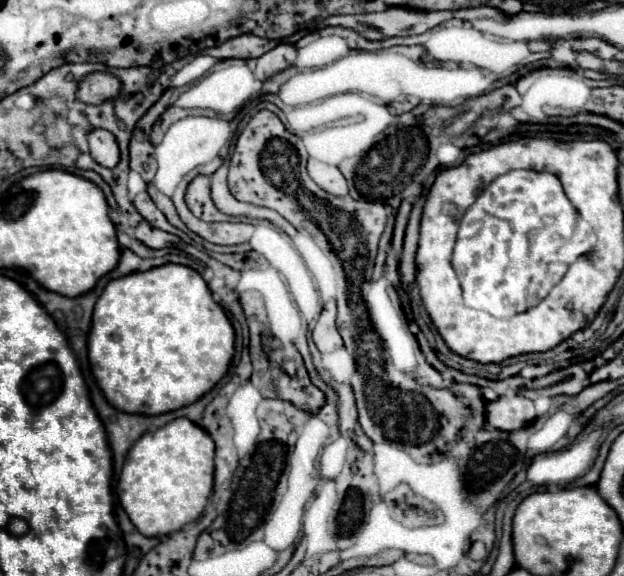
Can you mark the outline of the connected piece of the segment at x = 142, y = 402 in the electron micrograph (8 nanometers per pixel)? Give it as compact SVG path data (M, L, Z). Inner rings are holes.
M164 264L158 268L152 268L148 272L132 272L128 276L110 280L102 292L102 296L98 298L96 306L94 306L94 316L92 316L92 328L88 334L88 360L92 366L92 374L96 378L96 384L100 386L100 390L104 392L106 400L128 414L144 414L144 416L156 416L156 414L164 414L164 412L172 412L178 410L182 406L188 406L192 402L196 402L198 398L202 398L206 392L210 392L216 382L224 376L224 372L228 370L228 364L232 360L234 354L234 328L230 324L230 320L226 318L224 310L212 300L212 294L206 286L206 282L202 280L202 276L198 272L194 272L188 266L180 266L180 264Z

